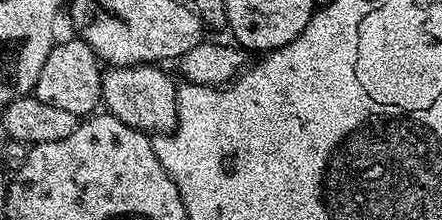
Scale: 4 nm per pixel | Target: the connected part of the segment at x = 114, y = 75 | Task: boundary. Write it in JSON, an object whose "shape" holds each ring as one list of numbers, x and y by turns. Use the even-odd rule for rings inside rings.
{"shape":[[151,63,131,67,110,66,101,76,101,103,108,114,114,115,123,125,143,131,152,137,177,128,177,89,166,68]]}

